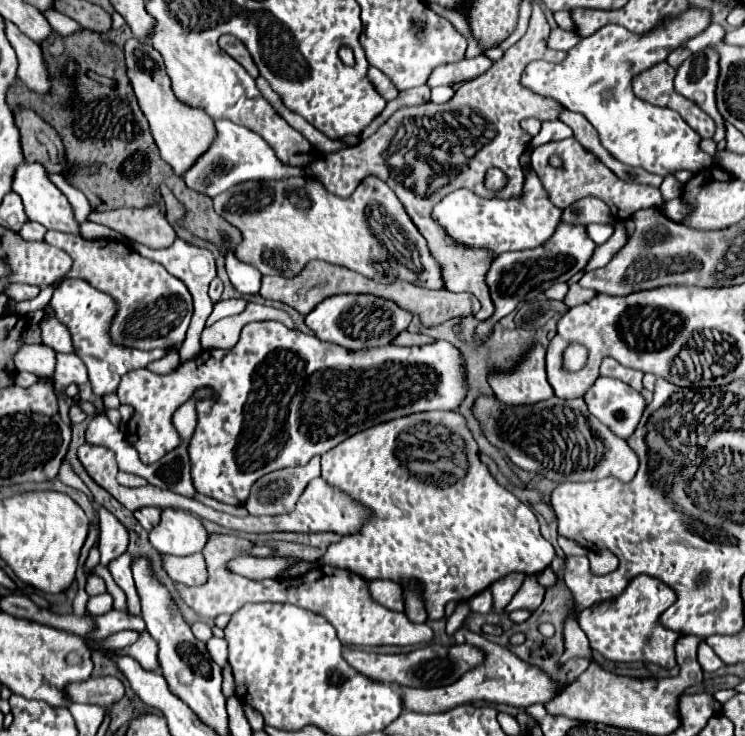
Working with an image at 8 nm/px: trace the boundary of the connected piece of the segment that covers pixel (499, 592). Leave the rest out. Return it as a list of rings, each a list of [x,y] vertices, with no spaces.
[[[508,574],[506,578],[500,578],[491,585],[494,613],[501,614],[504,612],[506,604],[518,592],[518,586],[522,586],[524,578],[526,578],[524,574]]]

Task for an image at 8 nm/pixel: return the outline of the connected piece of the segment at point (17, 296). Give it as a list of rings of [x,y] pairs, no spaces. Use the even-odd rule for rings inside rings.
[[[12,284],[12,286],[6,286],[6,290],[2,292],[4,296],[8,296],[10,300],[14,302],[22,302],[22,300],[32,300],[34,296],[38,296],[40,288],[38,286],[30,286],[30,284]]]

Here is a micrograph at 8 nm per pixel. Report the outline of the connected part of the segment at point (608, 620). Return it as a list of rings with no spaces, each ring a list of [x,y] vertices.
[[[636,576],[628,588],[614,600],[586,608],[578,616],[578,624],[590,640],[592,650],[598,650],[604,658],[616,662],[652,662],[662,668],[676,666],[674,644],[678,632],[660,626],[658,618],[674,604],[674,590],[650,576]]]

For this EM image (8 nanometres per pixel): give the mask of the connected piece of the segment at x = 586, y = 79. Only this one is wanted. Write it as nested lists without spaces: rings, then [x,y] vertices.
[[[690,8],[688,12],[666,20],[660,28],[656,28],[644,36],[632,34],[630,30],[626,30],[624,26],[618,26],[618,24],[606,24],[592,36],[580,40],[574,48],[570,48],[568,56],[560,64],[550,64],[550,62],[542,62],[542,60],[530,62],[522,74],[522,84],[544,98],[552,98],[552,100],[560,102],[566,110],[580,112],[600,134],[602,146],[616,160],[620,160],[626,166],[638,166],[638,168],[644,168],[648,172],[660,174],[660,176],[666,176],[666,174],[678,172],[678,170],[692,170],[692,172],[706,170],[706,166],[712,166],[712,156],[704,154],[698,148],[698,142],[700,142],[698,134],[674,110],[658,108],[644,100],[638,100],[632,92],[632,78],[648,68],[652,68],[654,64],[666,60],[674,48],[682,46],[686,40],[700,34],[704,28],[708,28],[708,24],[710,24],[710,12],[696,10],[696,8]]]

